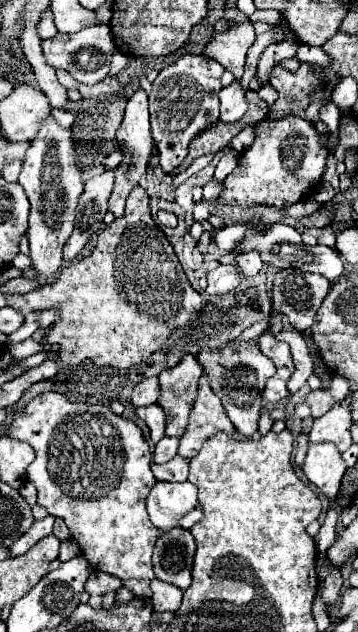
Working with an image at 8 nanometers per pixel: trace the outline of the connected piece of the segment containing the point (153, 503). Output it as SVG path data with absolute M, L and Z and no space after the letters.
M157 481L147 495L147 511L153 525L169 531L179 525L179 519L197 507L197 487L189 481L167 483Z

